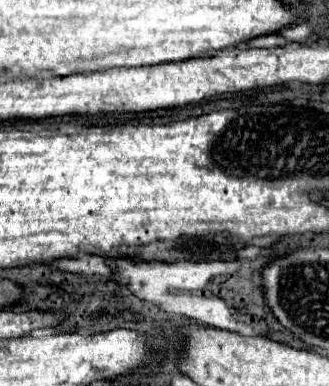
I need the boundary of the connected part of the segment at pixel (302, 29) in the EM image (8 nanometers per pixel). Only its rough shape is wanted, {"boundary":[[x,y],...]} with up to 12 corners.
{"boundary":[[307,22],[284,28],[288,41],[302,43],[313,32]]}

